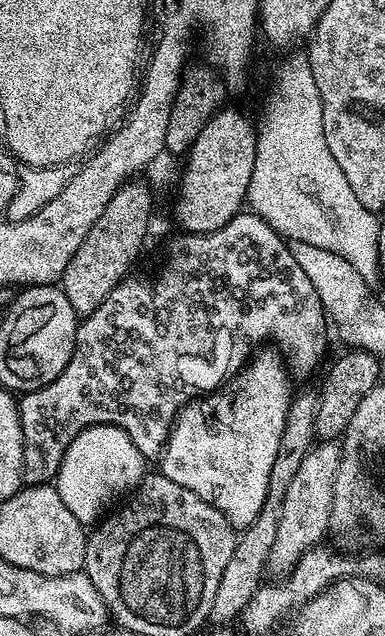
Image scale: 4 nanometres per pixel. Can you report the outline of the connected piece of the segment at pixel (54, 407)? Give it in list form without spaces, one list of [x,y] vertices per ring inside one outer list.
[[[241,211],[226,227],[222,227],[213,233],[188,233],[180,235],[172,241],[172,246],[168,249],[168,262],[164,265],[164,270],[160,273],[160,278],[151,285],[148,281],[132,281],[125,279],[121,281],[106,299],[102,299],[102,307],[98,307],[94,312],[87,314],[76,326],[76,350],[72,353],[70,363],[46,387],[36,389],[32,393],[23,394],[19,398],[20,422],[22,423],[22,439],[24,440],[24,481],[29,485],[42,485],[51,482],[60,469],[62,459],[66,455],[66,447],[80,434],[83,429],[91,425],[117,425],[119,429],[125,429],[134,439],[138,451],[146,459],[156,459],[164,452],[164,445],[168,442],[168,436],[172,433],[172,427],[176,423],[176,417],[181,409],[190,401],[195,401],[198,397],[203,397],[209,393],[216,392],[229,379],[236,376],[250,358],[265,344],[269,337],[275,348],[281,354],[286,355],[286,368],[293,378],[308,377],[320,365],[320,360],[324,357],[324,352],[328,349],[328,329],[330,321],[322,307],[322,299],[318,299],[318,291],[314,291],[314,283],[306,276],[306,271],[298,267],[294,260],[294,255],[289,242],[276,233],[269,225],[262,220],[258,214],[251,211]]]

